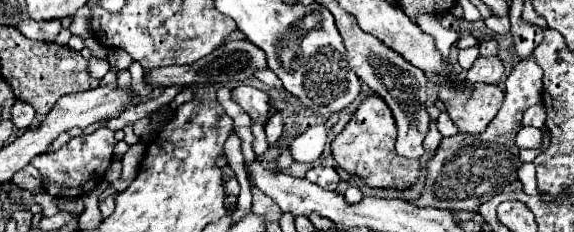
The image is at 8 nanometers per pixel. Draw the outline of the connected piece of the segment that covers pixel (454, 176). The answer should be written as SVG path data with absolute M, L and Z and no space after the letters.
M521 60L509 76L505 88L505 100L497 116L489 122L485 132L481 134L455 134L451 138L443 138L433 158L427 162L427 180L423 184L421 196L411 200L413 206L433 206L447 210L471 210L477 212L481 204L489 202L495 194L499 194L507 184L517 180L517 172L521 168L519 146L515 144L515 134L521 126L523 112L542 100L543 71L535 60Z

